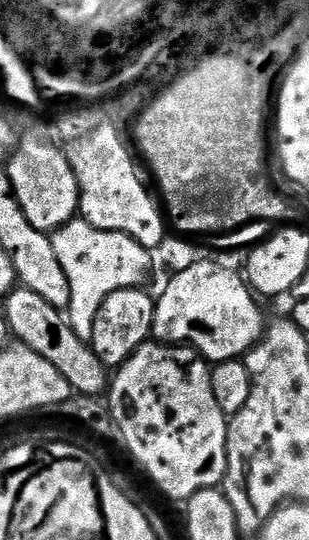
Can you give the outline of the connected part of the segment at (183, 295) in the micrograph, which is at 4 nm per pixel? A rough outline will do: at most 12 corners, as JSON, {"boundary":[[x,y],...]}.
{"boundary":[[211,259],[160,293],[151,339],[209,365],[247,357],[266,319]]}

